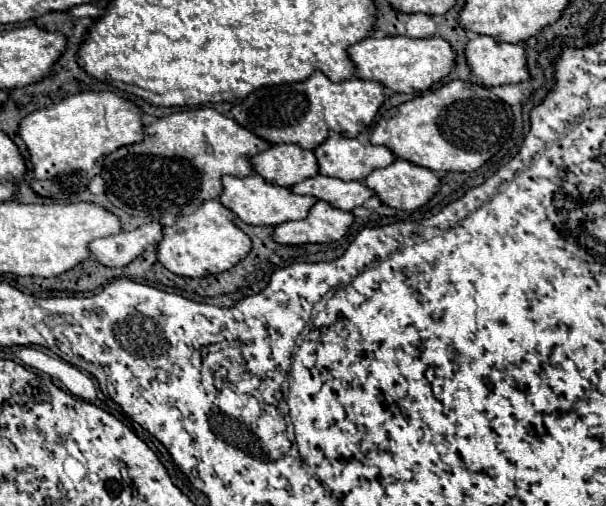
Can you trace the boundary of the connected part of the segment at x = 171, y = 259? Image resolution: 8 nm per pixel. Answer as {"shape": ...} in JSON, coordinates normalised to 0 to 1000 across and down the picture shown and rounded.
{"shape":[[[360,395],[337,399],[320,423],[297,427],[284,447],[267,451],[267,474],[257,486],[261,514],[271,530],[294,545],[327,549],[380,534],[413,498],[413,470],[386,443],[386,423],[373,415]]]}

